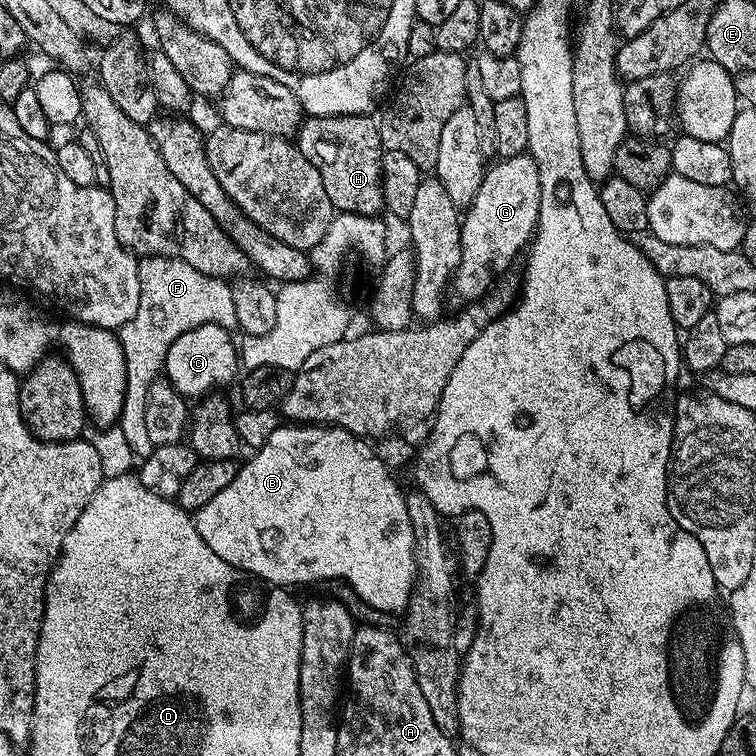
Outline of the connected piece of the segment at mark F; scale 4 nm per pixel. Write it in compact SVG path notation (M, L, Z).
M146 256L143 257L139 261L140 265L140 273L145 278L145 298L144 305L142 306L142 310L138 310L138 314L133 318L133 320L126 325L126 351L128 356L131 357L132 360L132 375L135 377L137 381L148 382L153 379L158 373L163 369L164 363L166 362L169 351L173 345L176 345L176 341L181 339L181 337L188 335L195 329L200 329L203 325L215 325L218 326L219 329L226 330L228 332L235 333L237 329L240 328L240 323L238 322L238 310L234 310L234 302L230 298L230 294L228 293L228 282L227 279L220 277L218 275L212 274L202 274L198 270L194 270L194 266L190 266L186 262L182 262L181 260L175 260L174 258L170 258L169 256Z

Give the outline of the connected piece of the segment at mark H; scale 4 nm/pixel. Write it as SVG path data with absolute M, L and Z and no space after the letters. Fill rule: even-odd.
M371 115L308 116L298 129L298 147L322 174L326 198L337 213L379 217L385 211L382 158L386 151L380 142L380 126Z

